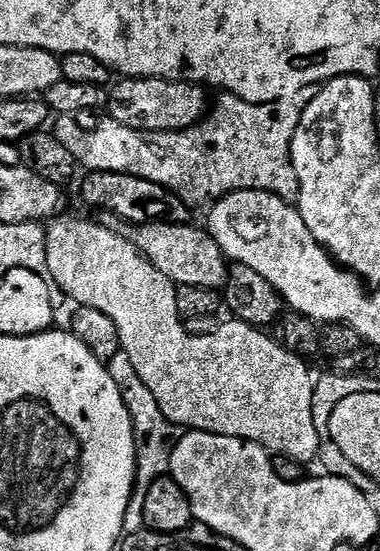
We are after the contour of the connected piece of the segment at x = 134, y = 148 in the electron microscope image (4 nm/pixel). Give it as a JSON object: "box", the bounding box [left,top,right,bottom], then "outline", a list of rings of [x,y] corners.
{"box":[56,87,318,203],"outline":[[[305,87],[300,89],[300,93],[292,93],[292,97],[287,99],[281,99],[280,101],[272,101],[271,103],[249,103],[244,101],[240,97],[231,95],[229,93],[219,94],[218,100],[213,100],[212,106],[209,108],[208,114],[203,118],[202,122],[195,123],[187,131],[133,131],[128,129],[124,125],[119,123],[105,121],[98,127],[98,132],[95,135],[90,135],[86,139],[86,148],[82,151],[82,143],[78,140],[78,135],[70,127],[57,128],[56,134],[58,140],[62,142],[66,148],[74,154],[75,157],[80,156],[80,163],[86,166],[86,169],[97,168],[99,171],[115,171],[116,173],[122,173],[124,175],[135,175],[141,179],[147,179],[148,181],[155,183],[160,187],[166,188],[167,191],[173,193],[179,200],[182,199],[186,203],[202,203],[205,199],[209,201],[217,201],[222,198],[223,195],[228,195],[232,191],[272,191],[275,193],[281,192],[282,178],[287,178],[288,164],[290,161],[290,146],[292,145],[292,137],[296,133],[296,129],[300,125],[300,117],[304,113],[304,109],[308,109],[308,105],[312,101],[312,97],[316,97],[318,87]]]}

